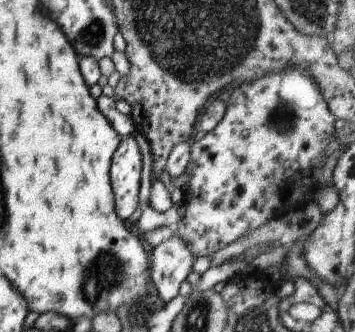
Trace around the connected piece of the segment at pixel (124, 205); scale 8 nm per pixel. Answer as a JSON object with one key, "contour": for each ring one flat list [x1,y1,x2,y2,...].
{"contour":[[132,136,122,138,118,148,113,151,109,169,111,192,113,195,115,214,124,221,138,208,137,194,141,184,141,159,138,148]]}

